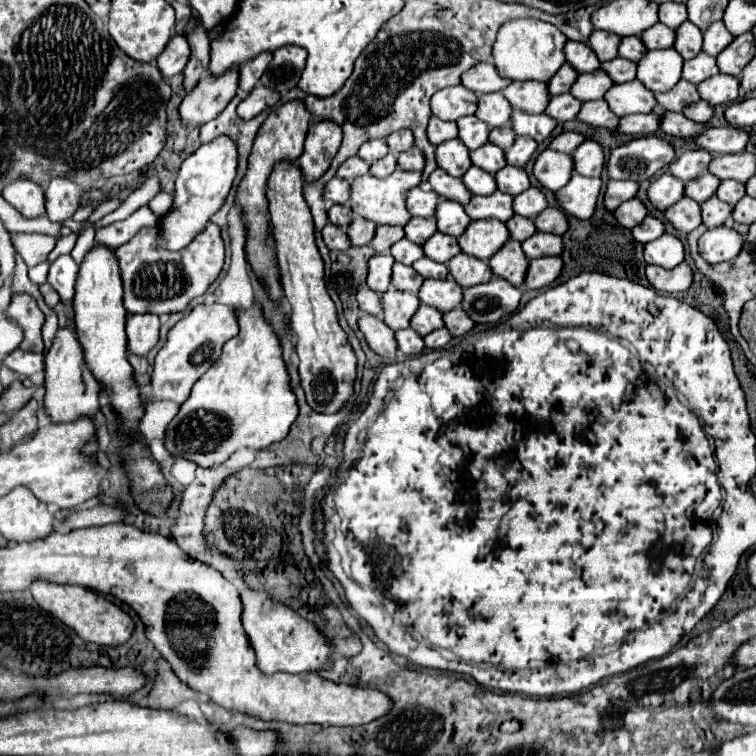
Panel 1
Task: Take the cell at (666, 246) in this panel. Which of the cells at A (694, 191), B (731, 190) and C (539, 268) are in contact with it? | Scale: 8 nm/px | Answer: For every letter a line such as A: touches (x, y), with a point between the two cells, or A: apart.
A: apart
B: apart
C: apart

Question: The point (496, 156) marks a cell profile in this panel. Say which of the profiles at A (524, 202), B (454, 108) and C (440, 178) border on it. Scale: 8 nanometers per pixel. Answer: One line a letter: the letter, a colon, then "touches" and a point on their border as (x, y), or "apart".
A: apart
B: apart
C: apart

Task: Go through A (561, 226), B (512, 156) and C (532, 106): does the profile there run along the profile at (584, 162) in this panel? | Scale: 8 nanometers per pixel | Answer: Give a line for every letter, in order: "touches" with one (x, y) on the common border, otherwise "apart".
A: apart
B: apart
C: apart

